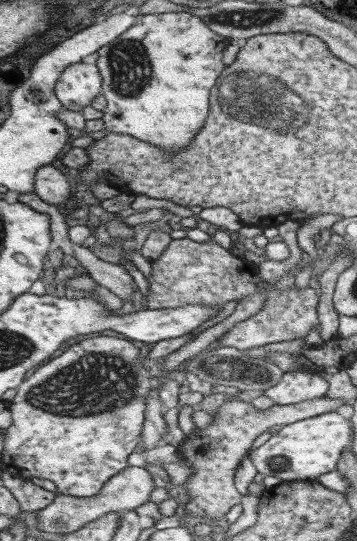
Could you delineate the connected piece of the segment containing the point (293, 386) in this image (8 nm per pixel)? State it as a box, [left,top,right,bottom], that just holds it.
[263,371,328,405]

